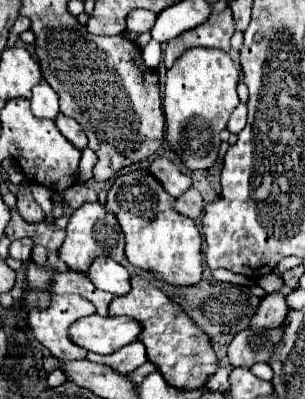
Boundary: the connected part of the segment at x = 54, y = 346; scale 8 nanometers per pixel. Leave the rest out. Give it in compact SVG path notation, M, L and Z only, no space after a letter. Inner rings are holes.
M30 292L26 296L26 304L30 308L28 312L28 326L32 328L36 340L46 348L50 350L52 356L56 356L58 360L82 360L86 358L86 350L76 346L70 338L68 338L68 328L72 322L76 322L78 318L86 316L86 314L94 314L94 306L84 300L82 296L74 296L74 294L66 294L66 296L52 296L50 300L50 306L46 310L38 310L36 308L36 296Z

